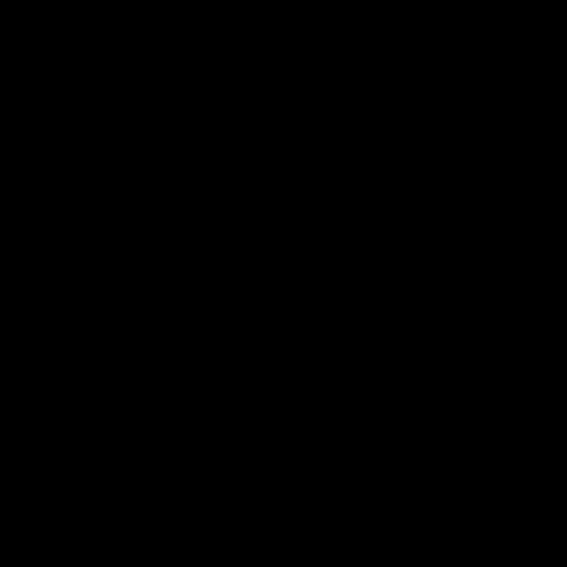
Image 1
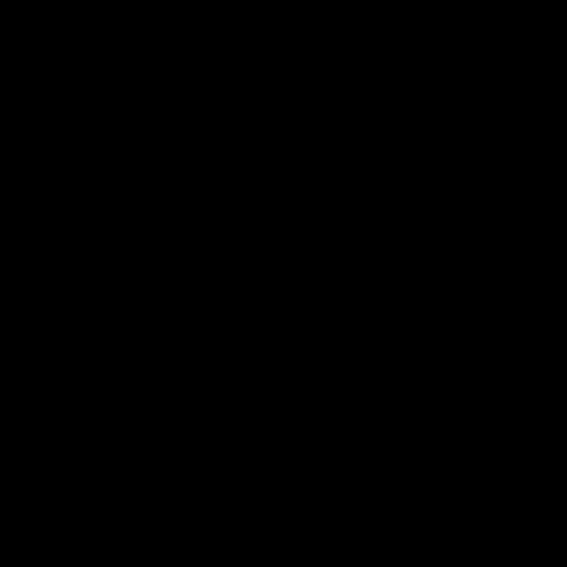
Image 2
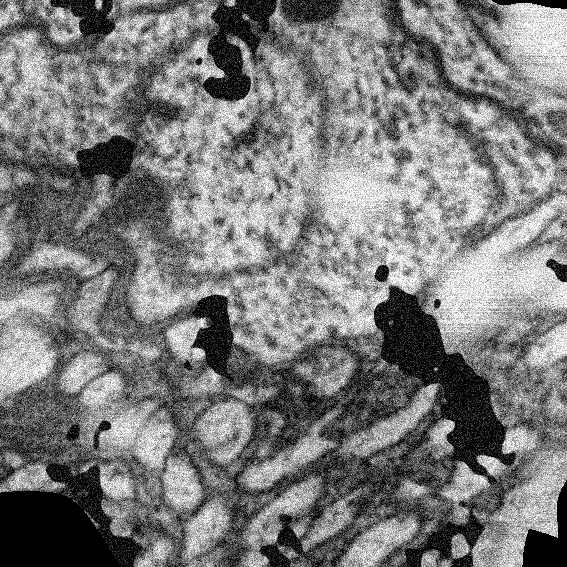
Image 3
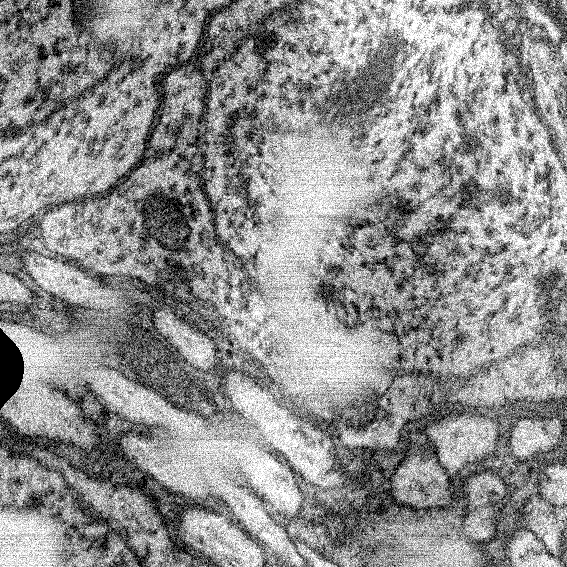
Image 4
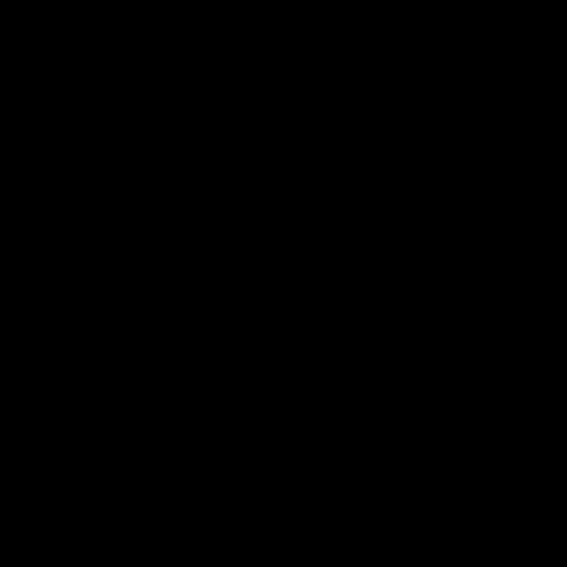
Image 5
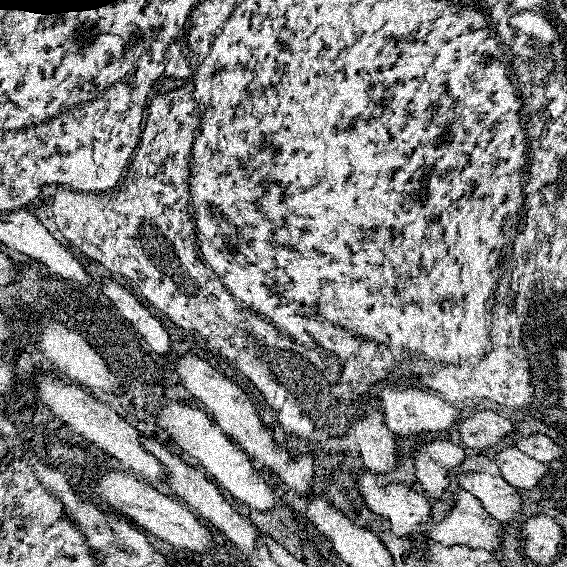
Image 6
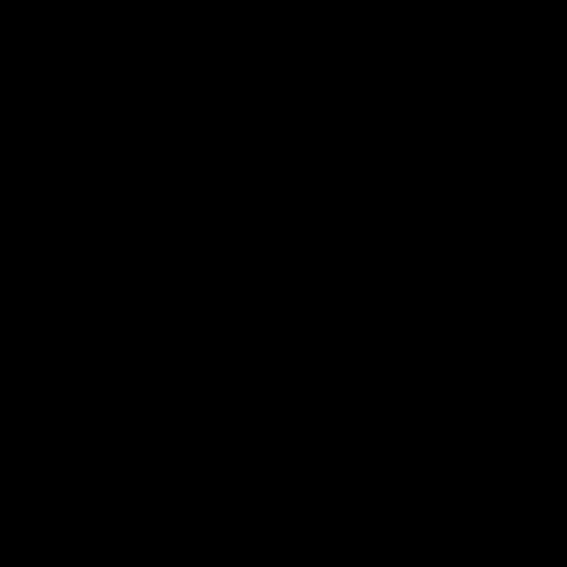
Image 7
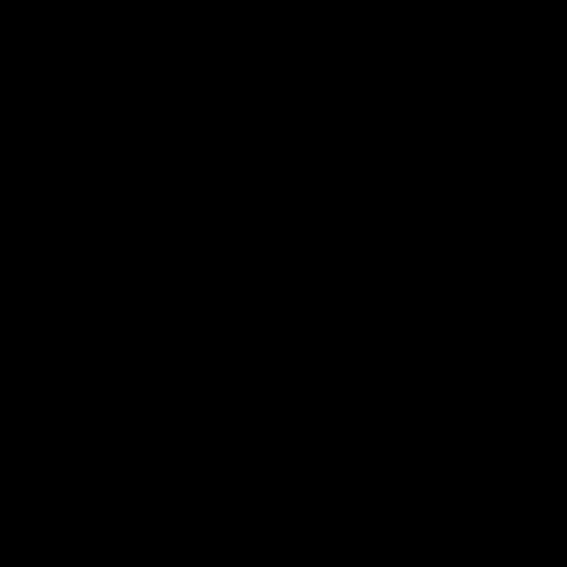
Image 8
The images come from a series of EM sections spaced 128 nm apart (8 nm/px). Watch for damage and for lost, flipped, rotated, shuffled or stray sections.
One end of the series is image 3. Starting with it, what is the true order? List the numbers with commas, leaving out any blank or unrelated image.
3, 6, 4

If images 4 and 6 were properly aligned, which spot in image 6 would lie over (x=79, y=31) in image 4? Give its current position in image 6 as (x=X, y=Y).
(x=79, y=46)

